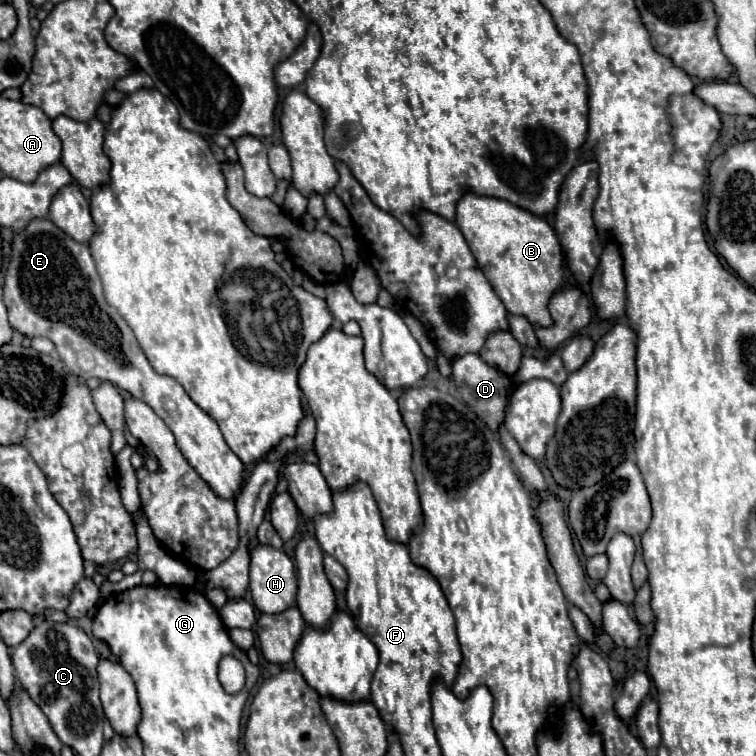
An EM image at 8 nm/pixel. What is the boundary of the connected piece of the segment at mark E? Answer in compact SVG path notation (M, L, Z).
M34 218L24 230L16 232L12 238L12 252L10 262L4 274L4 302L8 308L8 322L14 330L22 332L24 336L44 336L54 342L58 356L68 366L70 372L74 372L80 378L96 376L100 380L108 380L116 384L118 388L128 390L134 398L146 402L170 428L170 432L176 438L176 446L188 460L188 464L200 474L202 480L206 480L216 494L220 494L226 500L234 500L236 494L242 490L242 478L244 478L244 464L240 458L230 450L226 444L218 424L200 408L196 406L190 396L184 392L184 388L172 378L158 374L148 358L144 356L142 348L138 346L130 326L126 320L114 310L104 294L102 294L102 282L96 272L96 264L90 256L86 242L76 242L66 232L62 232L56 224L52 224L48 218Z

